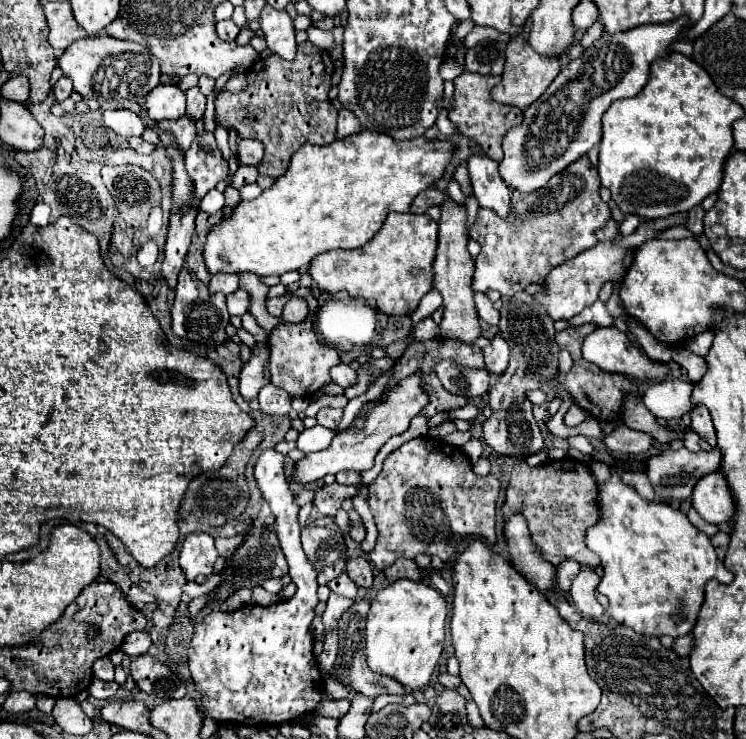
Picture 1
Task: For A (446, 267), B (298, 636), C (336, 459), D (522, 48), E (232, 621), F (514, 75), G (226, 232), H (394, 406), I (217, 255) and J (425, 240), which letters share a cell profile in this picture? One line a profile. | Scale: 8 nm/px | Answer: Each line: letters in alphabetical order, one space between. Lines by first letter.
A
B E
C H
D F
G I
J

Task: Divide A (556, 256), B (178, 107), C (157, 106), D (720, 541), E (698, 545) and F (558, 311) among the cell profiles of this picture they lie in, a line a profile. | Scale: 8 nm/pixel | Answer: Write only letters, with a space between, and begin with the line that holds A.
A
B C
D
E
F

